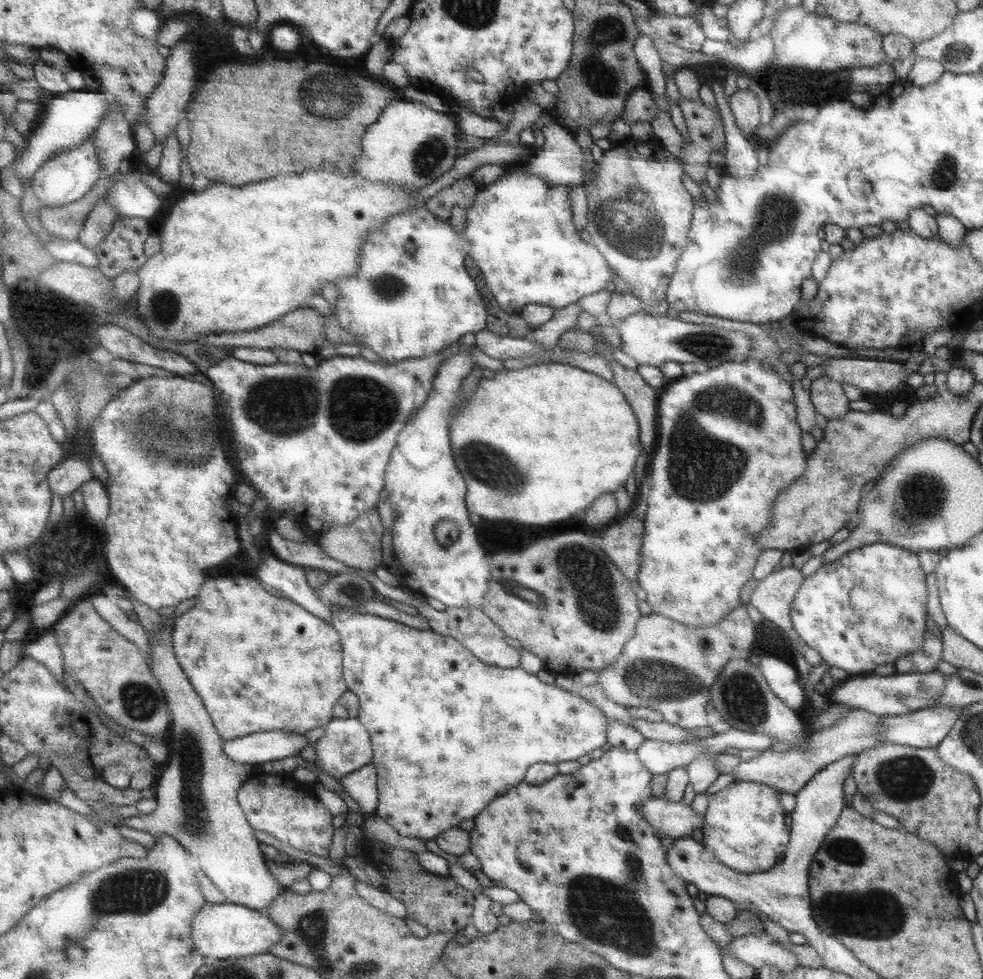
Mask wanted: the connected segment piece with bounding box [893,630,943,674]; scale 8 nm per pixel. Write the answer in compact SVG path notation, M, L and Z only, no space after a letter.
M929 630L924 646L920 650L898 658L893 665L895 672L900 674L936 671L942 655L943 642L940 635L937 633L934 635Z

